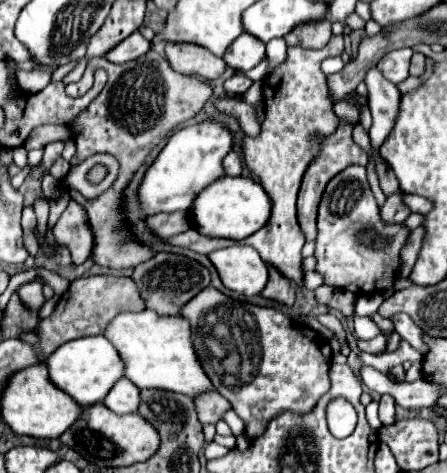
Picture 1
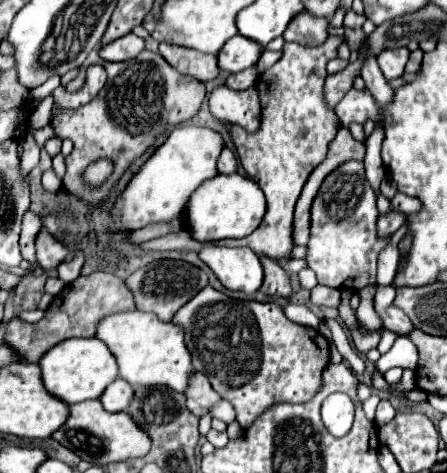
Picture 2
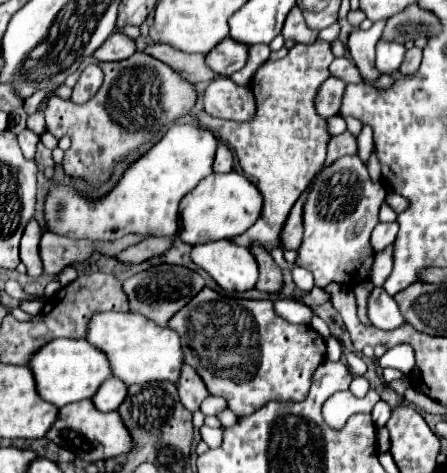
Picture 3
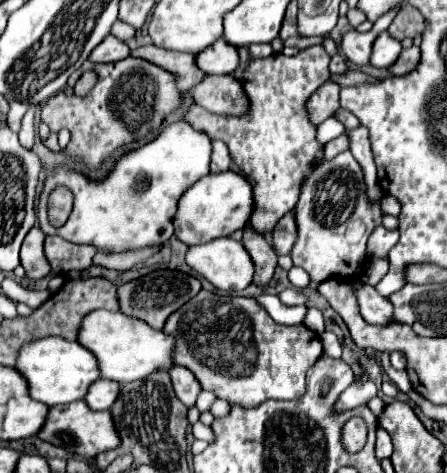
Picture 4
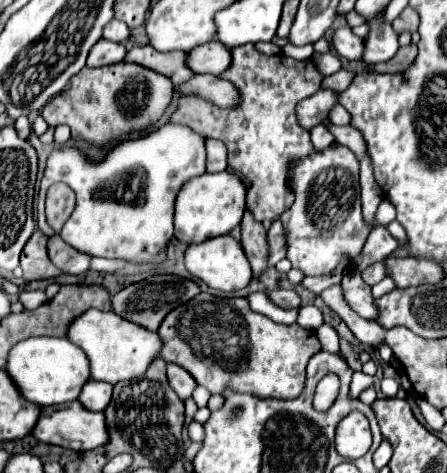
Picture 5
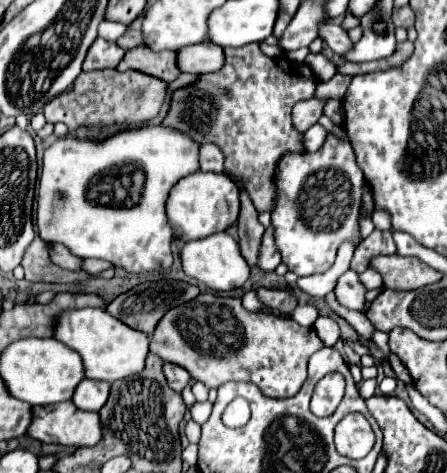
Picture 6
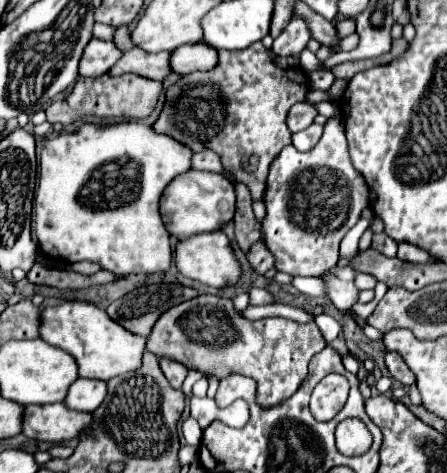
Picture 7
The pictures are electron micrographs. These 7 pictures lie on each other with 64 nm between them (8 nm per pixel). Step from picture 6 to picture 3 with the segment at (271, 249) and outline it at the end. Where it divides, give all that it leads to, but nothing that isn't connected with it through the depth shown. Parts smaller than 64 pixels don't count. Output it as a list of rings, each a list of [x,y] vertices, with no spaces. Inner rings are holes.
[[[312,184],[302,192],[302,196],[298,198],[298,202],[292,206],[292,212],[288,216],[288,224],[284,224],[284,250],[298,250],[304,238],[304,224],[302,224],[302,216],[304,216],[304,202],[308,198]]]

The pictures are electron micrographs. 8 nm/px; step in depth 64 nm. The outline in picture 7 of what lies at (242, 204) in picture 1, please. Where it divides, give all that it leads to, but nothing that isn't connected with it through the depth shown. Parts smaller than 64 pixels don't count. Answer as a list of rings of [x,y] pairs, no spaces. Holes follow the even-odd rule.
[[[190,170],[188,174],[176,176],[176,180],[168,184],[160,200],[160,212],[168,232],[178,240],[188,240],[190,236],[202,232],[222,230],[234,218],[236,212],[234,184],[224,174]]]

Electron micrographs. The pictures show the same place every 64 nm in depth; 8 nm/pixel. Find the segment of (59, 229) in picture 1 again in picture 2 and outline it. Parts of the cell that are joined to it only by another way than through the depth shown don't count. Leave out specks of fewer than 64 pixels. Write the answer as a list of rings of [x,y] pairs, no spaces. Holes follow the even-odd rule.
[[[74,248],[74,256],[68,264],[60,264],[58,266],[58,276],[60,280],[64,280],[66,284],[70,284],[72,280],[76,280],[80,276],[80,268],[84,264],[84,252],[80,248]]]

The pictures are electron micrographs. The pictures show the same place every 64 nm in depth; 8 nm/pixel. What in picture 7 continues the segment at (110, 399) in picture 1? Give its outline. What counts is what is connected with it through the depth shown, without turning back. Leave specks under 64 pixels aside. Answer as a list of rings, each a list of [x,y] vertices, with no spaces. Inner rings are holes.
[[[78,378],[76,384],[72,384],[66,404],[68,408],[76,408],[82,412],[94,412],[106,398],[106,382],[102,380],[88,380],[88,378]]]

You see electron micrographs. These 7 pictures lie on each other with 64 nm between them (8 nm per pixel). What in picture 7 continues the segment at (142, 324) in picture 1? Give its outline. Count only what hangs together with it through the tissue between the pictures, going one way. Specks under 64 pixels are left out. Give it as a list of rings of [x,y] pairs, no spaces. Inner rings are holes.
[[[64,302],[56,308],[46,308],[42,312],[40,338],[70,352],[78,362],[78,372],[82,378],[96,378],[104,382],[114,376],[136,372],[142,366],[142,354],[146,348],[144,336],[128,332],[118,322],[108,318],[102,308],[86,302]]]

